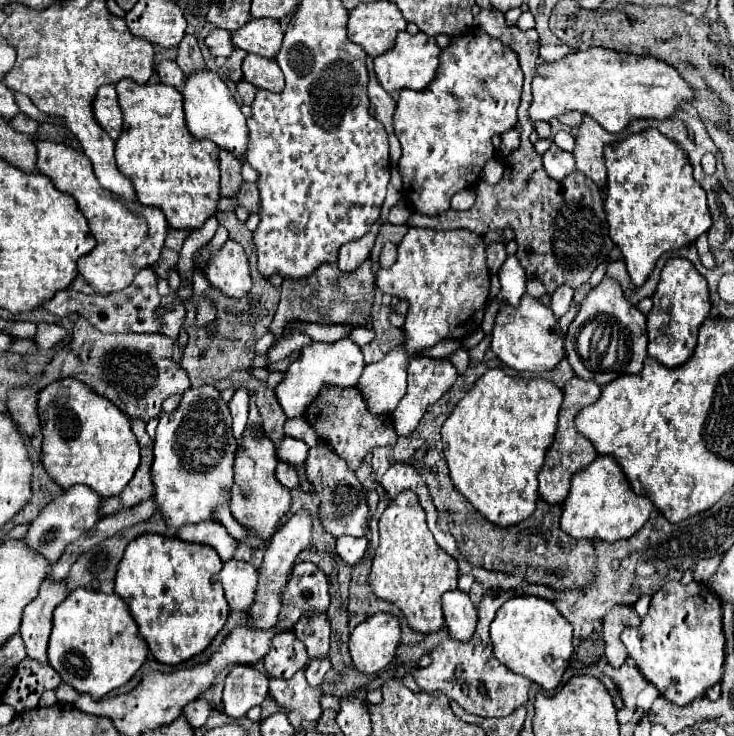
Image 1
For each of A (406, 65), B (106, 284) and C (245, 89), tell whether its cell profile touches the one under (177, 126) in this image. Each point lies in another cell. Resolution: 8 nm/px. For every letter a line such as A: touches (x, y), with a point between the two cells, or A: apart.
A: apart
B: touches (155, 207)
C: apart

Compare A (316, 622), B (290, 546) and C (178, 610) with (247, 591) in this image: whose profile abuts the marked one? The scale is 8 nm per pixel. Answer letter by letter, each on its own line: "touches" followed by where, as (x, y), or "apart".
A: apart
B: touches (254, 589)
C: touches (223, 588)

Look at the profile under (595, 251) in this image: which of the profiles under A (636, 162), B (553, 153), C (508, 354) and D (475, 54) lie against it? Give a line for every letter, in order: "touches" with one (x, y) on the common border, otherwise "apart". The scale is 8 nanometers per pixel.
A: touches (606, 218)
B: touches (549, 175)
C: touches (533, 296)
D: touches (519, 65)

